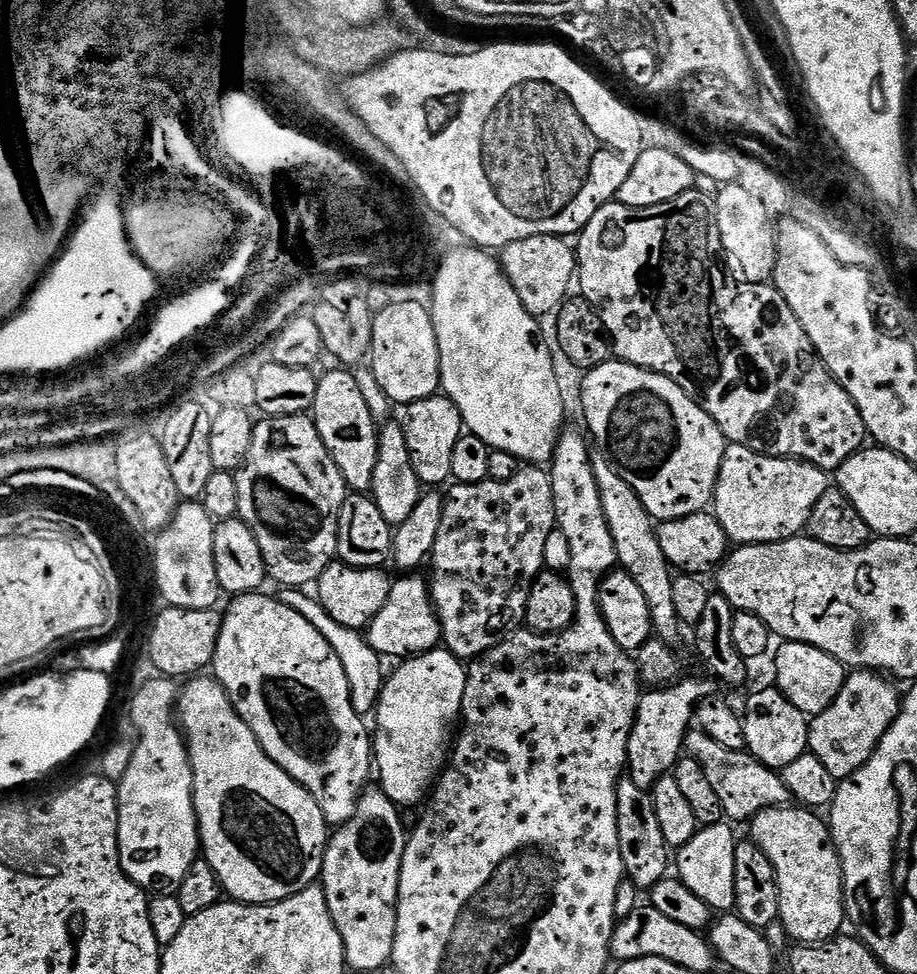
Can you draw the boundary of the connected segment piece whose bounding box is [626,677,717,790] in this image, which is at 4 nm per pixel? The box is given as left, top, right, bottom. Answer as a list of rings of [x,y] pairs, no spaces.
[[[685,678],[664,690],[645,691],[640,697],[635,724],[627,742],[626,768],[628,778],[643,789],[650,790],[663,775],[673,771],[682,756],[696,705],[717,695],[717,685],[711,679]]]

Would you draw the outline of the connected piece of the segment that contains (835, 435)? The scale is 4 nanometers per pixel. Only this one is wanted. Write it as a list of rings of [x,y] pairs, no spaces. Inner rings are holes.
[[[693,190],[684,192],[670,202],[662,202],[649,208],[635,208],[619,202],[604,204],[598,210],[598,214],[594,214],[594,218],[590,218],[590,222],[578,233],[579,240],[580,244],[575,245],[578,292],[580,288],[579,295],[586,302],[590,302],[598,318],[602,318],[615,359],[662,374],[678,386],[682,386],[682,390],[686,390],[686,394],[694,397],[706,410],[706,414],[714,418],[728,444],[741,444],[762,453],[763,456],[799,458],[829,474],[835,473],[854,453],[865,447],[866,433],[858,406],[854,406],[850,394],[846,394],[846,390],[832,377],[830,370],[814,350],[810,334],[802,330],[802,322],[798,322],[794,310],[790,310],[783,294],[768,282],[758,284],[758,290],[754,290],[754,284],[746,283],[746,290],[742,290],[742,282],[739,279],[724,280],[724,264],[720,261],[724,248],[719,236],[716,202],[711,195],[703,196],[699,190]]]

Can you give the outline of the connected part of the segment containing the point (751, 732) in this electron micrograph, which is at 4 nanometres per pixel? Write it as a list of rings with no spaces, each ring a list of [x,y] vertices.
[[[769,686],[761,692],[754,693],[749,698],[748,705],[742,708],[742,719],[747,751],[751,752],[755,760],[762,762],[768,768],[779,770],[790,766],[794,758],[809,751],[809,717],[797,710],[775,686]]]

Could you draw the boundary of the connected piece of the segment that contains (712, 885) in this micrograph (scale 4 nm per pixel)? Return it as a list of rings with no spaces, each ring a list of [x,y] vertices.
[[[729,823],[701,827],[690,842],[677,849],[674,866],[678,868],[677,877],[688,890],[710,905],[714,912],[731,911],[736,904],[734,894],[734,850],[738,840]]]

